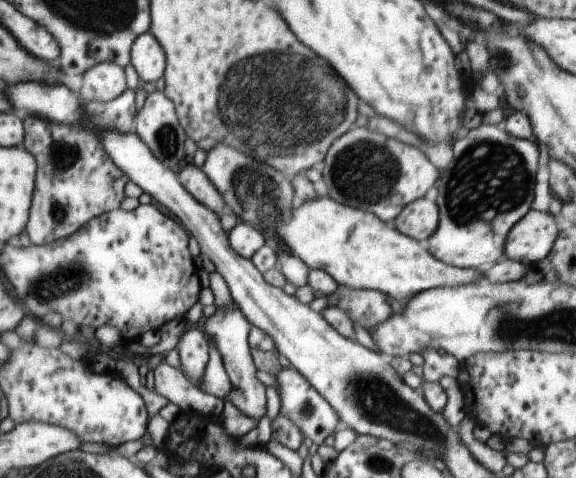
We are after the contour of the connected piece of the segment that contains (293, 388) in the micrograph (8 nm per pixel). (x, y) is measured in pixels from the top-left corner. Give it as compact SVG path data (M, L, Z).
M283 364L273 375L277 383L279 399L278 416L288 418L299 431L301 439L310 439L314 445L320 445L328 435L334 435L340 427L339 416L334 407L310 384L310 382L292 366Z

